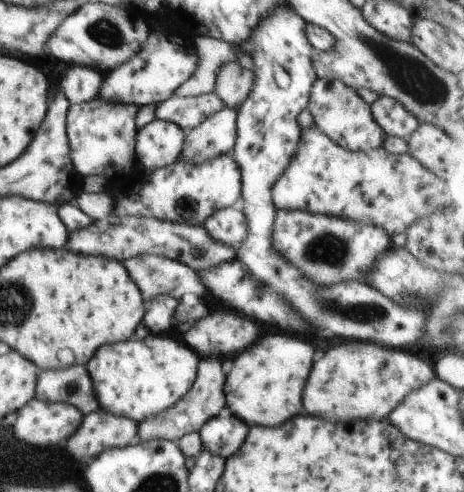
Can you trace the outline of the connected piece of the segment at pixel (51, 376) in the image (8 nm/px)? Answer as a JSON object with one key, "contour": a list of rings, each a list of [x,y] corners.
{"contour":[[[79,364],[58,370],[40,370],[35,396],[44,402],[68,403],[83,415],[101,409],[89,372]]]}

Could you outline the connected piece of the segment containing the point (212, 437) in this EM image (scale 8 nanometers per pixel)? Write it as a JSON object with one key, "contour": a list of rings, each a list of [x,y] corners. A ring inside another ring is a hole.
{"contour":[[[226,406],[220,414],[210,418],[199,432],[203,449],[224,460],[228,460],[242,446],[246,434],[246,423],[236,418]]]}

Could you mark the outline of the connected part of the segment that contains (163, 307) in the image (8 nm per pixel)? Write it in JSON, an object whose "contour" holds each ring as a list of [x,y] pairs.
{"contour":[[[156,296],[150,303],[146,303],[146,314],[144,314],[144,325],[154,334],[166,334],[169,330],[176,330],[176,325],[172,324],[172,314],[176,308],[175,298],[170,296]]]}

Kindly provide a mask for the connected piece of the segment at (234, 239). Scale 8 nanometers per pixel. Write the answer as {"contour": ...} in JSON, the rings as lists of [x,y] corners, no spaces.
{"contour":[[[237,207],[217,210],[204,222],[203,227],[212,240],[234,248],[234,252],[238,252],[248,234],[248,220]]]}

